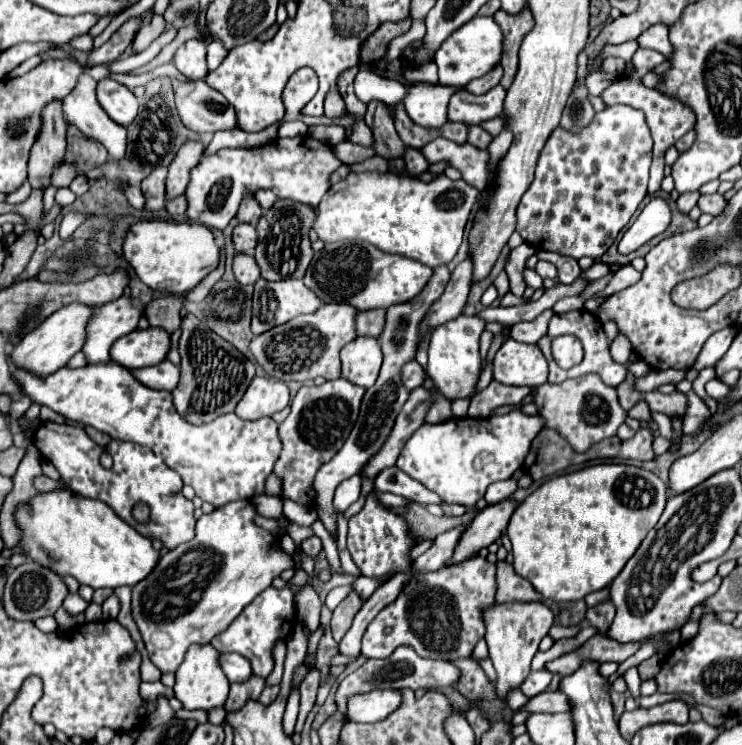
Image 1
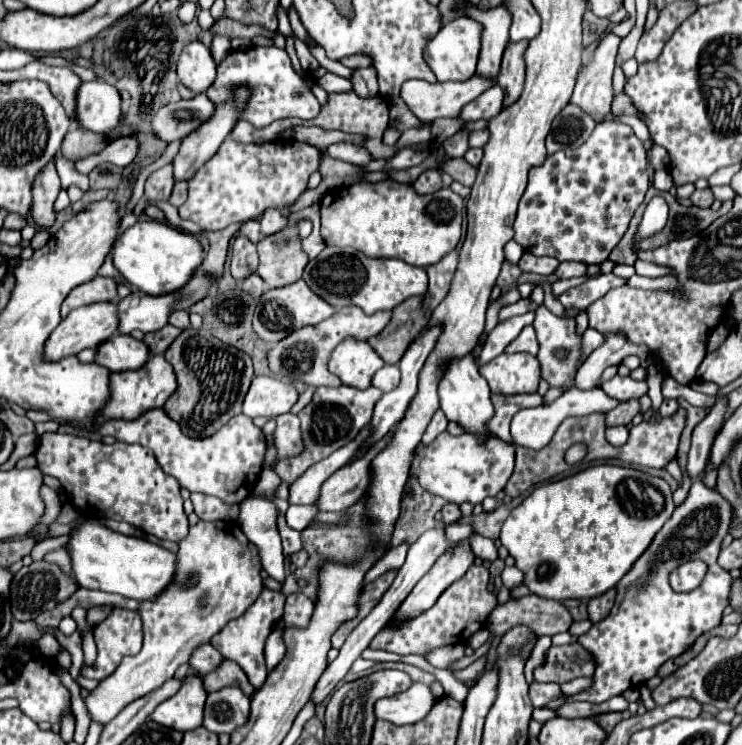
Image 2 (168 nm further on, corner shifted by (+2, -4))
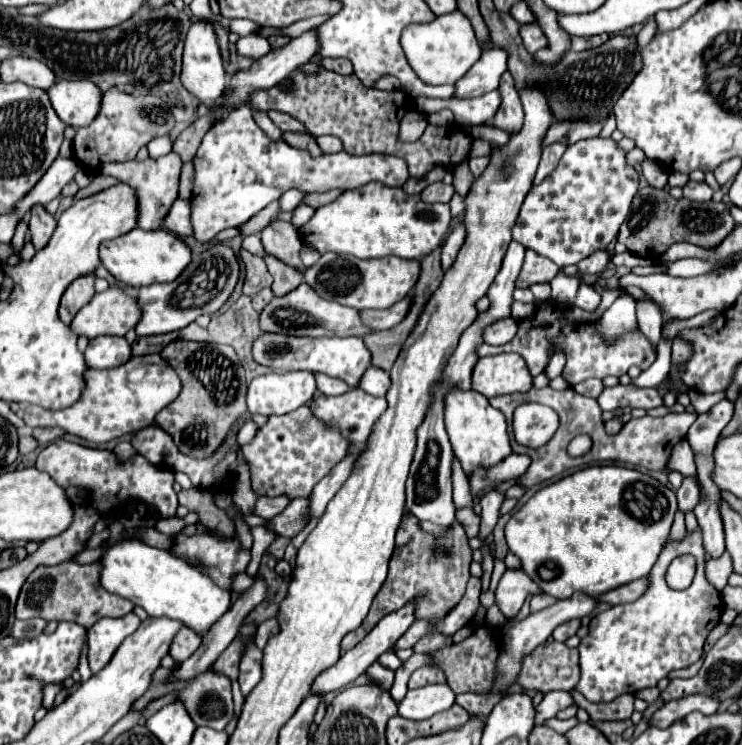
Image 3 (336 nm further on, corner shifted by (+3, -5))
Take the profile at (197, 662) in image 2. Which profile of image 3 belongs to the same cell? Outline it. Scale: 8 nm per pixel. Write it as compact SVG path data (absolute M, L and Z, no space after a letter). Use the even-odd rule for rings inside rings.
M182 627L180 633L176 633L176 637L172 639L172 649L168 653L174 661L182 663L200 647L200 641L202 641L200 635L192 633L192 629L188 629L188 627Z

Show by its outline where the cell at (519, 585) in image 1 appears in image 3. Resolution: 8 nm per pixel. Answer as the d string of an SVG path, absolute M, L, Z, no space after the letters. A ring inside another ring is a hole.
M572 619L572 621L568 621L568 623L564 623L564 625L560 625L558 629L554 629L554 639L556 641L566 641L568 637L572 637L572 635L576 635L576 631L580 629L580 619Z

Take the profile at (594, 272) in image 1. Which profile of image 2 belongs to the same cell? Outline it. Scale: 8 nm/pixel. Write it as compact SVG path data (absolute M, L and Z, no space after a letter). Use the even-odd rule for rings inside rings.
M588 275L571 278L571 279L561 279L552 284L552 293L553 296L557 299L559 295L561 295L566 290L570 289L571 287L578 286L585 282L589 278Z

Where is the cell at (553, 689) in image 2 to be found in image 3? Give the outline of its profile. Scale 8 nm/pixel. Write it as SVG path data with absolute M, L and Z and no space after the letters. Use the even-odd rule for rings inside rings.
M550 691L544 695L542 703L536 707L536 721L534 725L542 725L546 719L554 717L560 709L574 705L574 699L568 691Z

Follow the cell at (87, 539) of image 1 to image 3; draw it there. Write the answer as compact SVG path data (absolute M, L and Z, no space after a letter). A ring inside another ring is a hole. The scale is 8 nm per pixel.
M114 521L110 525L112 537L108 543L104 543L108 545L108 551L100 559L100 583L106 591L130 599L134 605L146 609L150 617L170 617L182 621L198 635L206 633L230 609L232 593L228 589L220 589L208 575L190 567L186 561L172 557L164 549L150 547L138 539L122 539L122 529L122 523Z

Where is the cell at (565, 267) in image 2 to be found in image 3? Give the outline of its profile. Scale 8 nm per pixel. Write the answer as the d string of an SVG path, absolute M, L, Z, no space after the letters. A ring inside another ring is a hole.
M598 249L596 253L592 253L592 257L586 257L584 261L578 263L580 275L584 273L602 273L610 263L610 251L608 249Z

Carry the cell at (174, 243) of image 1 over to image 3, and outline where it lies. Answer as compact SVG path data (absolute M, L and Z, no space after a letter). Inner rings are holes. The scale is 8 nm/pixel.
M132 229L130 233L102 241L100 245L100 261L108 269L108 273L130 287L146 287L154 283L170 283L174 281L190 263L192 253L188 245L178 239L176 235L168 233L166 229L158 231L142 231L142 229Z

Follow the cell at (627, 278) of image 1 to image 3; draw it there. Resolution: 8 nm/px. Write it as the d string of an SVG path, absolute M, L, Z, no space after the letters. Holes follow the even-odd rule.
M557 350L545 368L547 377L552 380L559 376L565 364L566 356L564 355L563 351Z

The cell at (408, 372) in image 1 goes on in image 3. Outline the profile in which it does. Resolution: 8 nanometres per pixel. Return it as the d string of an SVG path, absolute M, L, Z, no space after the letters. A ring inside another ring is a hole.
M370 367L368 373L364 373L364 377L360 379L358 387L364 389L366 393L370 393L370 395L384 397L386 391L388 391L388 385L390 385L390 375L384 369Z

